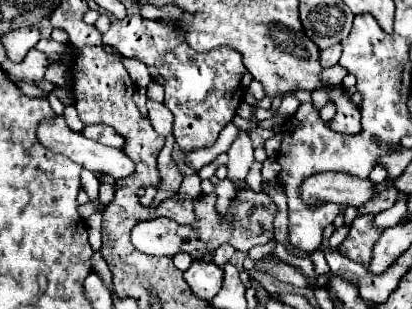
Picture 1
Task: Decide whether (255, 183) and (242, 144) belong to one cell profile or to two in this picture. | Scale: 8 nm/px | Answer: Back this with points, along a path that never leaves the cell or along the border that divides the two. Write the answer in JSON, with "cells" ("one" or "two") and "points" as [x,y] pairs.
{"cells":"two","points":[[248,188],[246,178],[254,162]]}

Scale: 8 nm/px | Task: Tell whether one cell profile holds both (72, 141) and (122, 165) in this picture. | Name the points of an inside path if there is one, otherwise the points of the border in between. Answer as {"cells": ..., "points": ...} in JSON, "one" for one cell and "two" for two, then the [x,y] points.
{"cells":"one","points":[[99,160]]}

